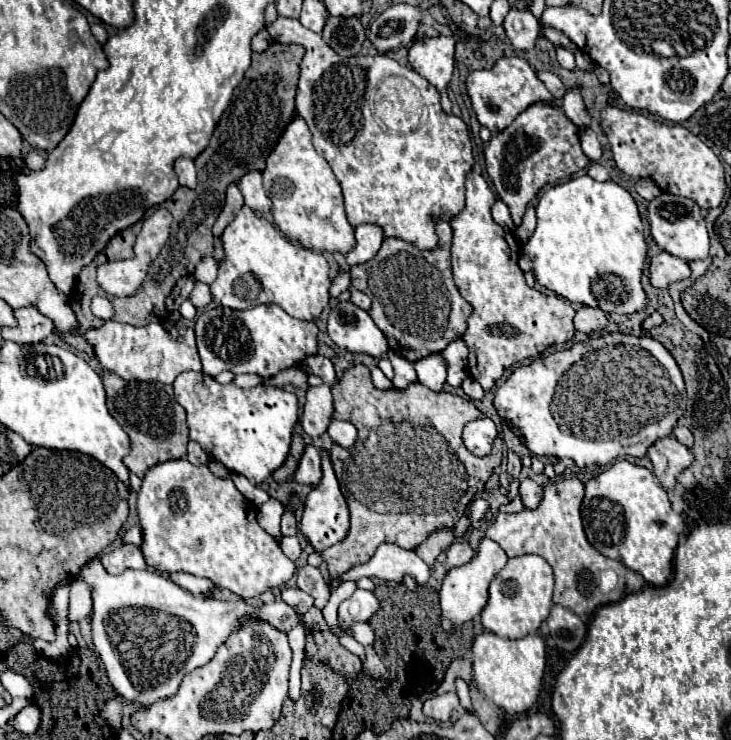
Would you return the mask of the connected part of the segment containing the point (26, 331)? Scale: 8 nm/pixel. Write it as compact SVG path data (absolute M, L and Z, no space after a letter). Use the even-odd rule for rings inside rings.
M35 307L17 309L15 317L17 317L19 325L13 329L11 327L3 329L3 339L7 339L7 341L15 341L19 345L35 345L53 333L51 321L43 315L39 315L39 311L35 311Z

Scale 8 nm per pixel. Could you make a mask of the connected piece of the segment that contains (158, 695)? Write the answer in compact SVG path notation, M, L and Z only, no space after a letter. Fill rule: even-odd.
M99 557L87 561L81 567L77 579L91 587L91 639L95 651L103 659L109 681L127 703L137 703L143 707L171 699L177 693L183 677L207 665L215 651L227 641L227 637L241 629L245 617L265 621L281 633L289 633L291 627L295 627L299 621L307 633L329 631L329 625L317 607L311 607L305 613L297 613L283 601L261 603L255 607L243 599L203 599L181 589L169 577L155 571L127 569L119 575L109 575Z

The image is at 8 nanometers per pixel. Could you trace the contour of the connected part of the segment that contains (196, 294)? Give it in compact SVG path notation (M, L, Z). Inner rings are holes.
M195 283L195 289L193 289L193 293L191 293L193 305L195 305L197 309L201 309L201 307L209 305L211 299L213 299L213 295L211 295L209 285L207 285L207 283Z

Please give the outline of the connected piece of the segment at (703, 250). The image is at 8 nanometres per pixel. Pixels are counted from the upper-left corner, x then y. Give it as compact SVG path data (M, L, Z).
M663 193L649 201L649 225L651 225L651 237L657 241L657 245L681 259L707 259L709 257L709 235L705 227L705 219L701 215L699 205L693 199Z

